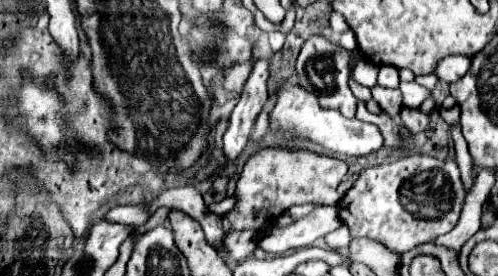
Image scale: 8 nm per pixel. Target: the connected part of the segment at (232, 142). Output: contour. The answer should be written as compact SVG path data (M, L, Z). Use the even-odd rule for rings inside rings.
M269 58L255 60L253 70L245 82L245 88L239 94L239 102L235 104L235 108L231 112L229 128L223 136L225 156L229 160L237 158L243 152L243 148L249 140L249 132L255 124L255 118L269 98L267 80L269 80Z

